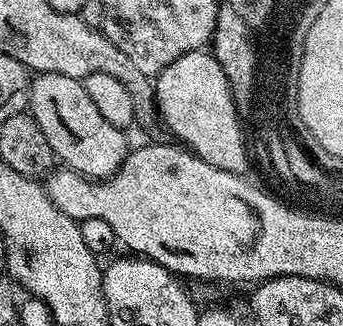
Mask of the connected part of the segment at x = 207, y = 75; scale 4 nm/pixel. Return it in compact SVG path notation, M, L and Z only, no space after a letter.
M204 49L177 57L173 65L154 76L153 82L158 118L176 135L174 138L201 161L234 175L243 175L246 169L245 127L239 122L226 69L212 52Z

